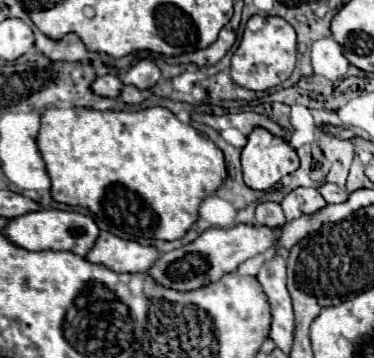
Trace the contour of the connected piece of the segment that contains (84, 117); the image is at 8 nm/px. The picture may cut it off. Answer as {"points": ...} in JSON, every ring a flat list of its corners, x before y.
{"points":[[155,106,155,108,145,108,145,110,91,110,91,108,47,108,41,114,41,128,37,134,37,146,39,152,45,160,45,168,47,174,51,178,51,196,61,202,61,204,69,204,69,206,83,206,87,210,91,210,99,220,103,220,111,232,117,232,117,236,123,238,161,238,161,240,177,240,181,238,199,218,197,214,197,206,201,204,201,198,215,194,217,186,221,186,221,182,225,180,225,160,221,150,199,130,195,130,191,124,183,124,177,120,177,116,173,112,169,112,167,108]]}

